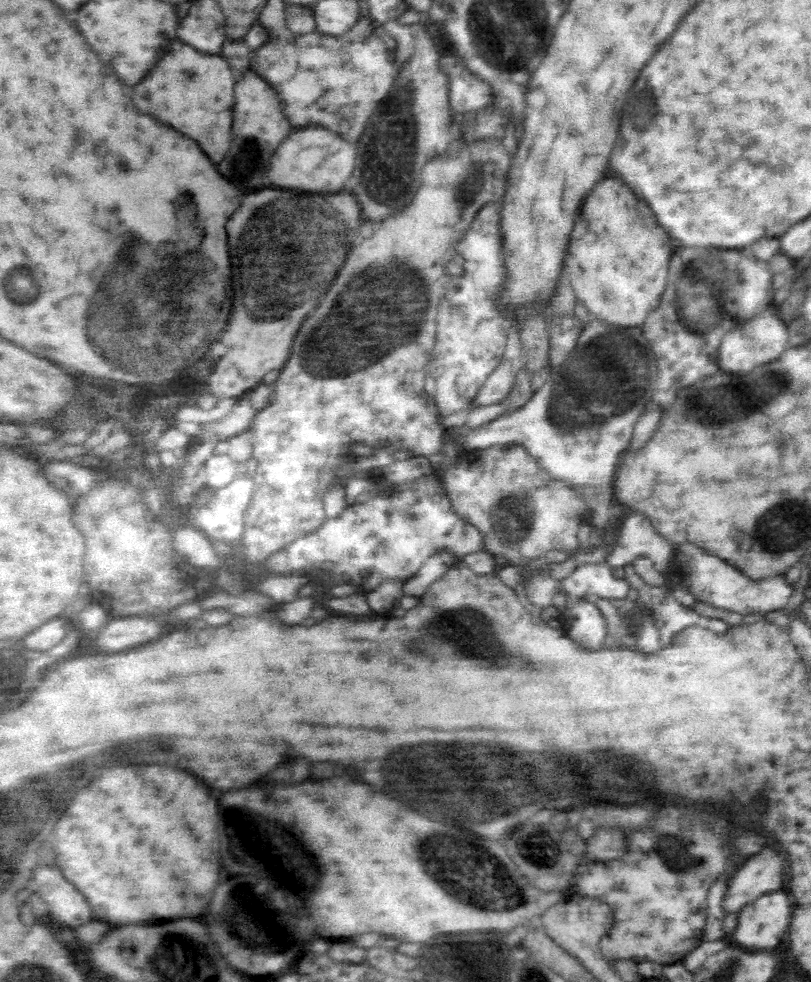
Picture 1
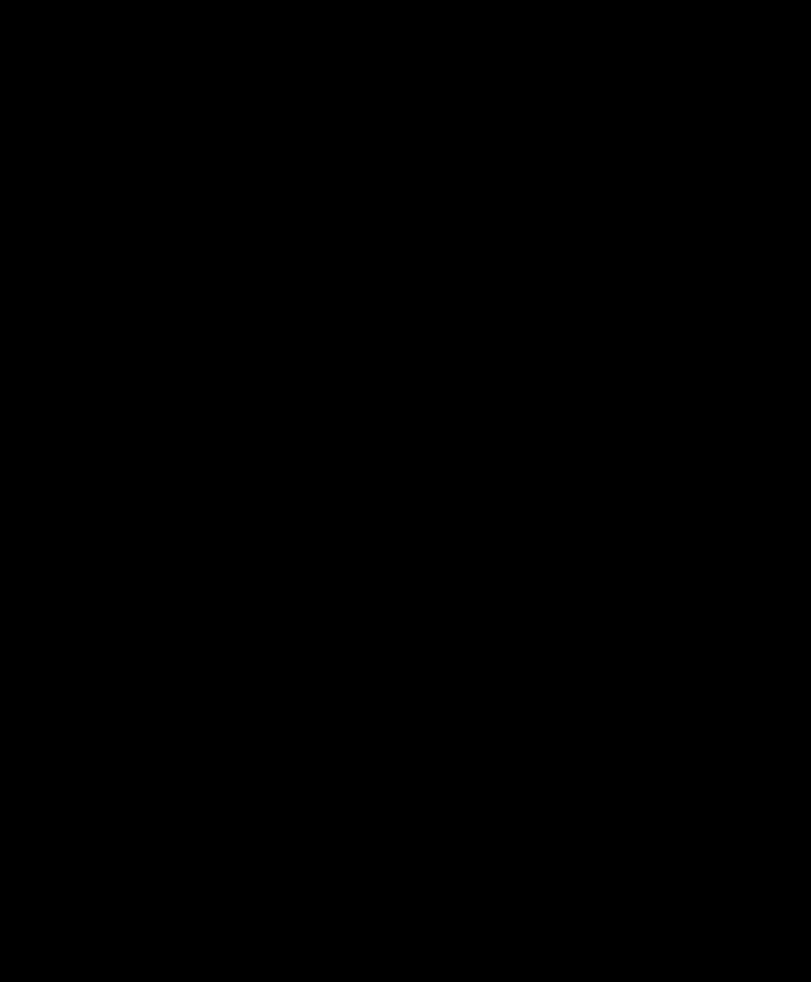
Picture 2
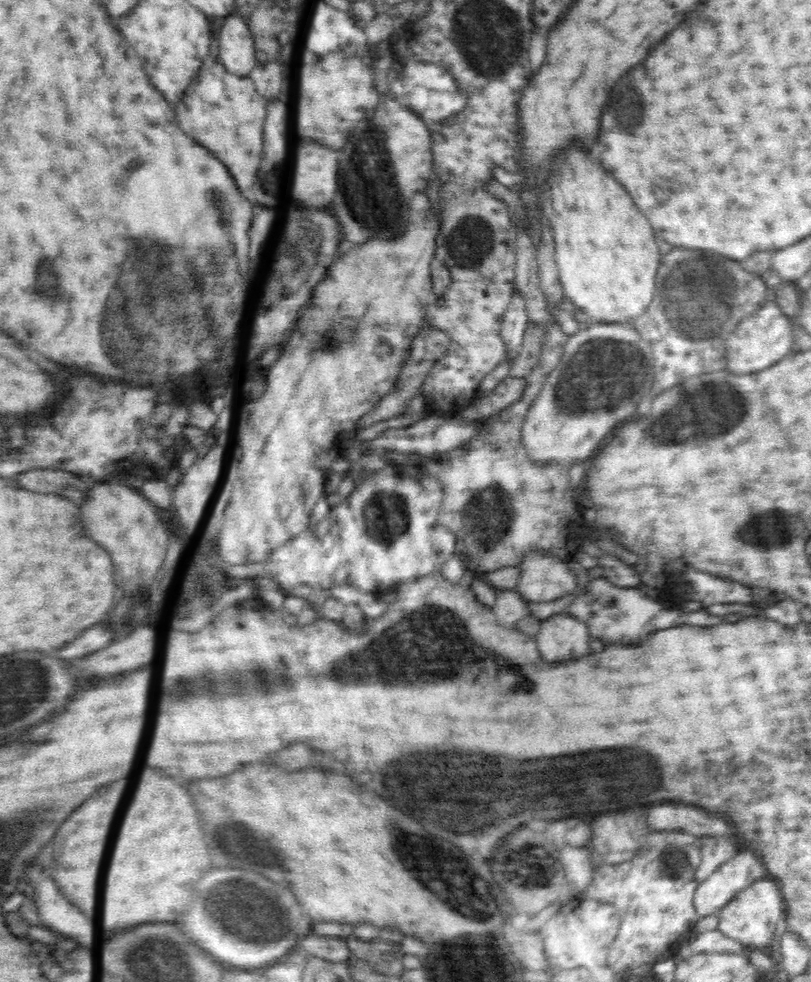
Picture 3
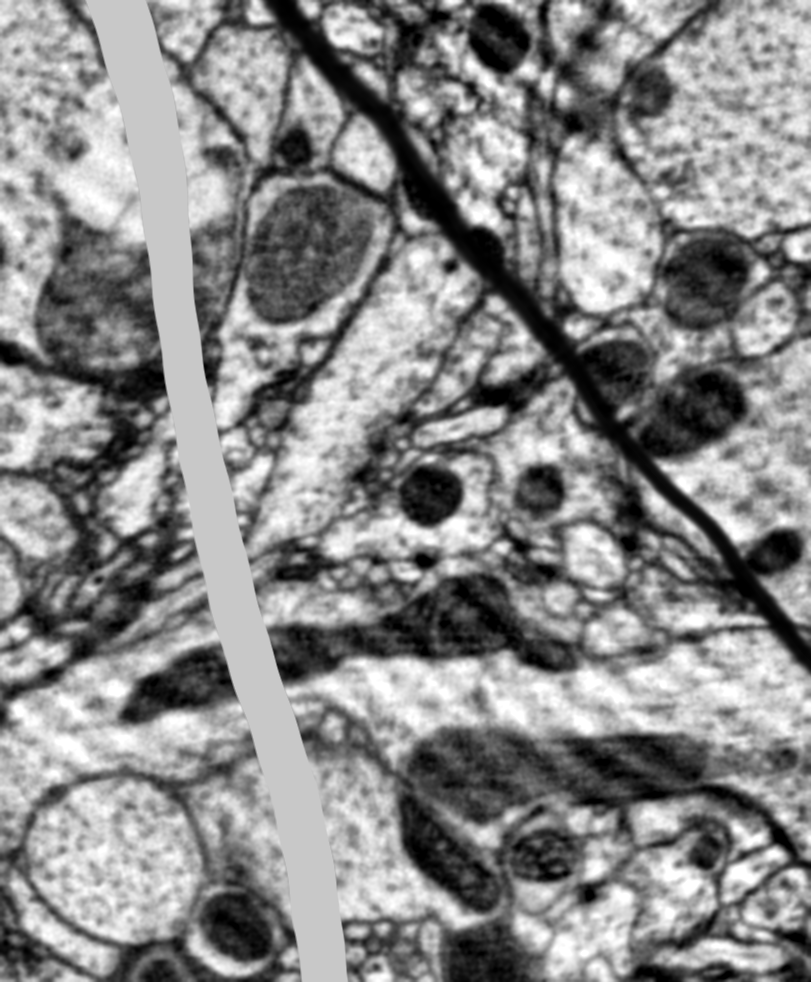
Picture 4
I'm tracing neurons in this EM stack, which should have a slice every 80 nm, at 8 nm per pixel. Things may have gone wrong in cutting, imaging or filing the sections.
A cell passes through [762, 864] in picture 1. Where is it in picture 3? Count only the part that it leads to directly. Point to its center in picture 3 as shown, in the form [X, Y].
[710, 896]

